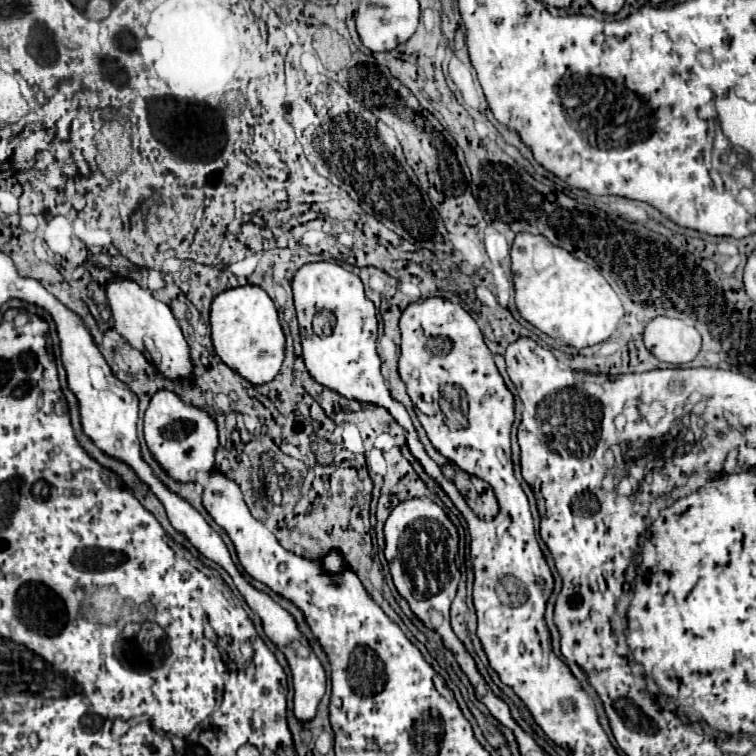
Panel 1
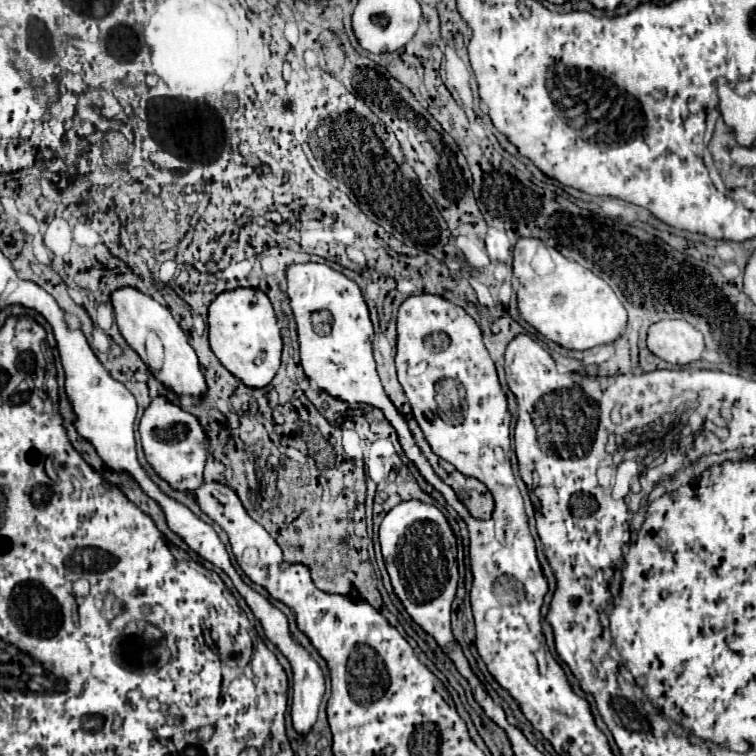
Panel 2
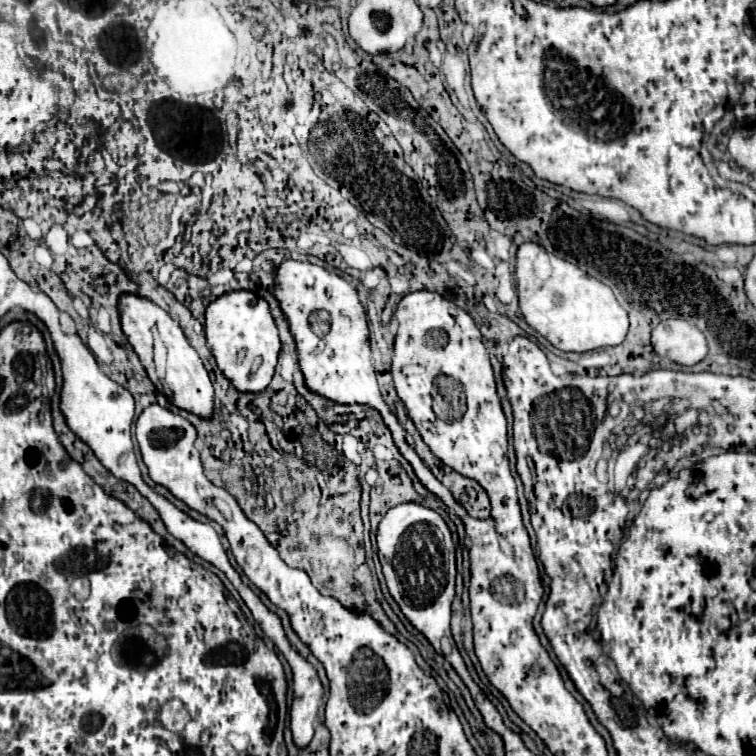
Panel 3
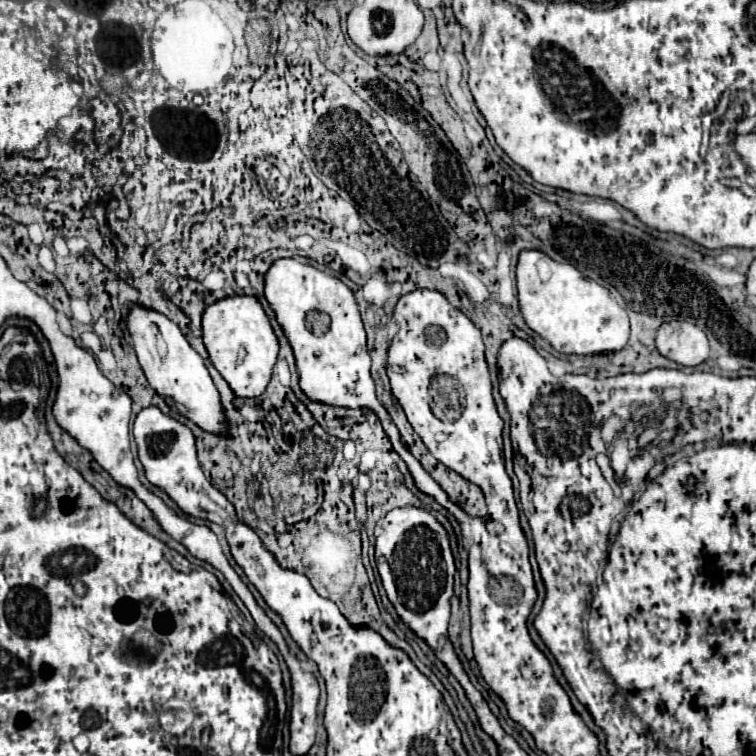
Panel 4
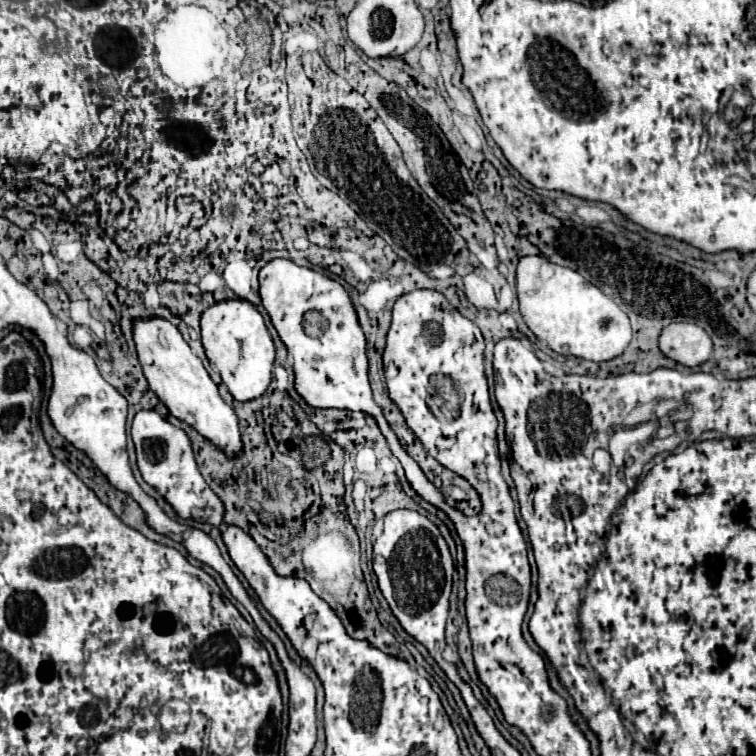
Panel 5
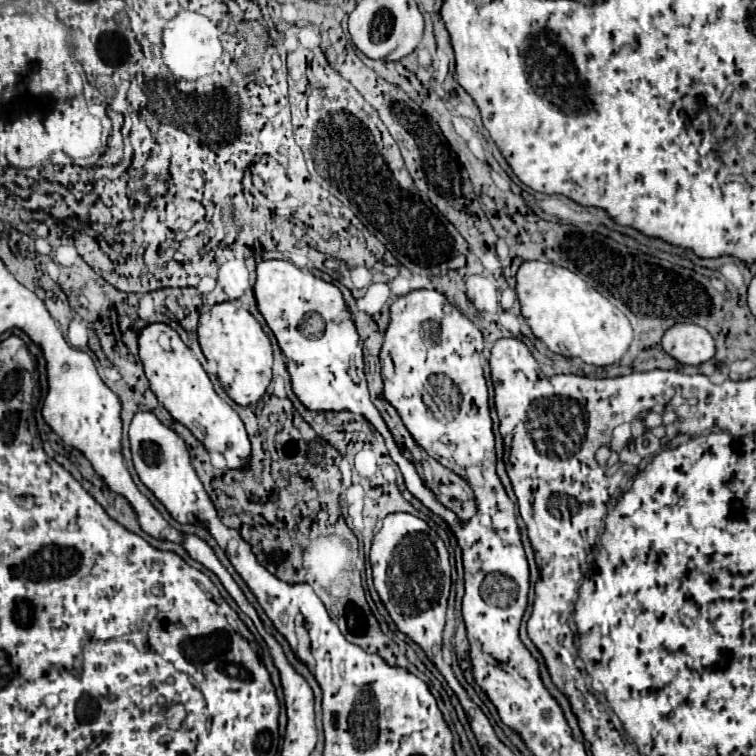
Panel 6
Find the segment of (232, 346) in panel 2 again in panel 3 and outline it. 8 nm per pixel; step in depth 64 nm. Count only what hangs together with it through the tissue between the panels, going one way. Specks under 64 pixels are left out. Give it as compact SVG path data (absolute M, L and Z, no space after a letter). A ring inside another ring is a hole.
M250 290L226 292L206 308L206 340L218 362L218 368L240 392L262 392L276 370L280 354L280 336L268 302Z

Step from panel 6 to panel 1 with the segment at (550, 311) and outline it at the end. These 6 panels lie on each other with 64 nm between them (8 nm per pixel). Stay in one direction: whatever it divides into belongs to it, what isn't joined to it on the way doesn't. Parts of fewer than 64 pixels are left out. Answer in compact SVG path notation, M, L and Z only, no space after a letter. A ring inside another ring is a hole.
M520 232L512 242L510 254L516 306L524 320L574 348L594 346L614 336L624 316L624 308L618 294L594 266L570 256L568 250L550 244L542 234Z

